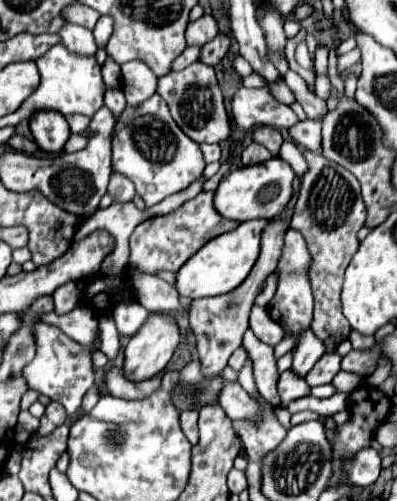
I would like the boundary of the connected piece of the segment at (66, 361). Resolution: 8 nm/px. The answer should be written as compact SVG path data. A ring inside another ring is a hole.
M39 323L35 329L37 339L37 353L33 363L25 367L25 379L29 383L29 389L47 395L53 401L61 401L61 405L67 409L67 415L71 421L77 419L77 411L81 407L83 395L93 387L97 375L91 375L91 351L99 349L99 337L91 349L83 349L75 341L71 341L59 327Z

